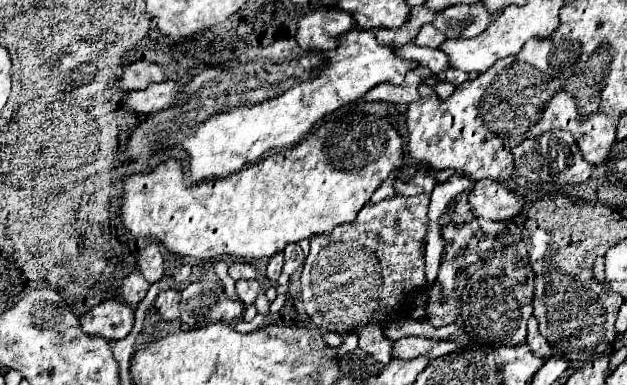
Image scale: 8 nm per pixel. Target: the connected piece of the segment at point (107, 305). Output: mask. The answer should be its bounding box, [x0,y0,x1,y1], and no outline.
[79,300,135,340]

